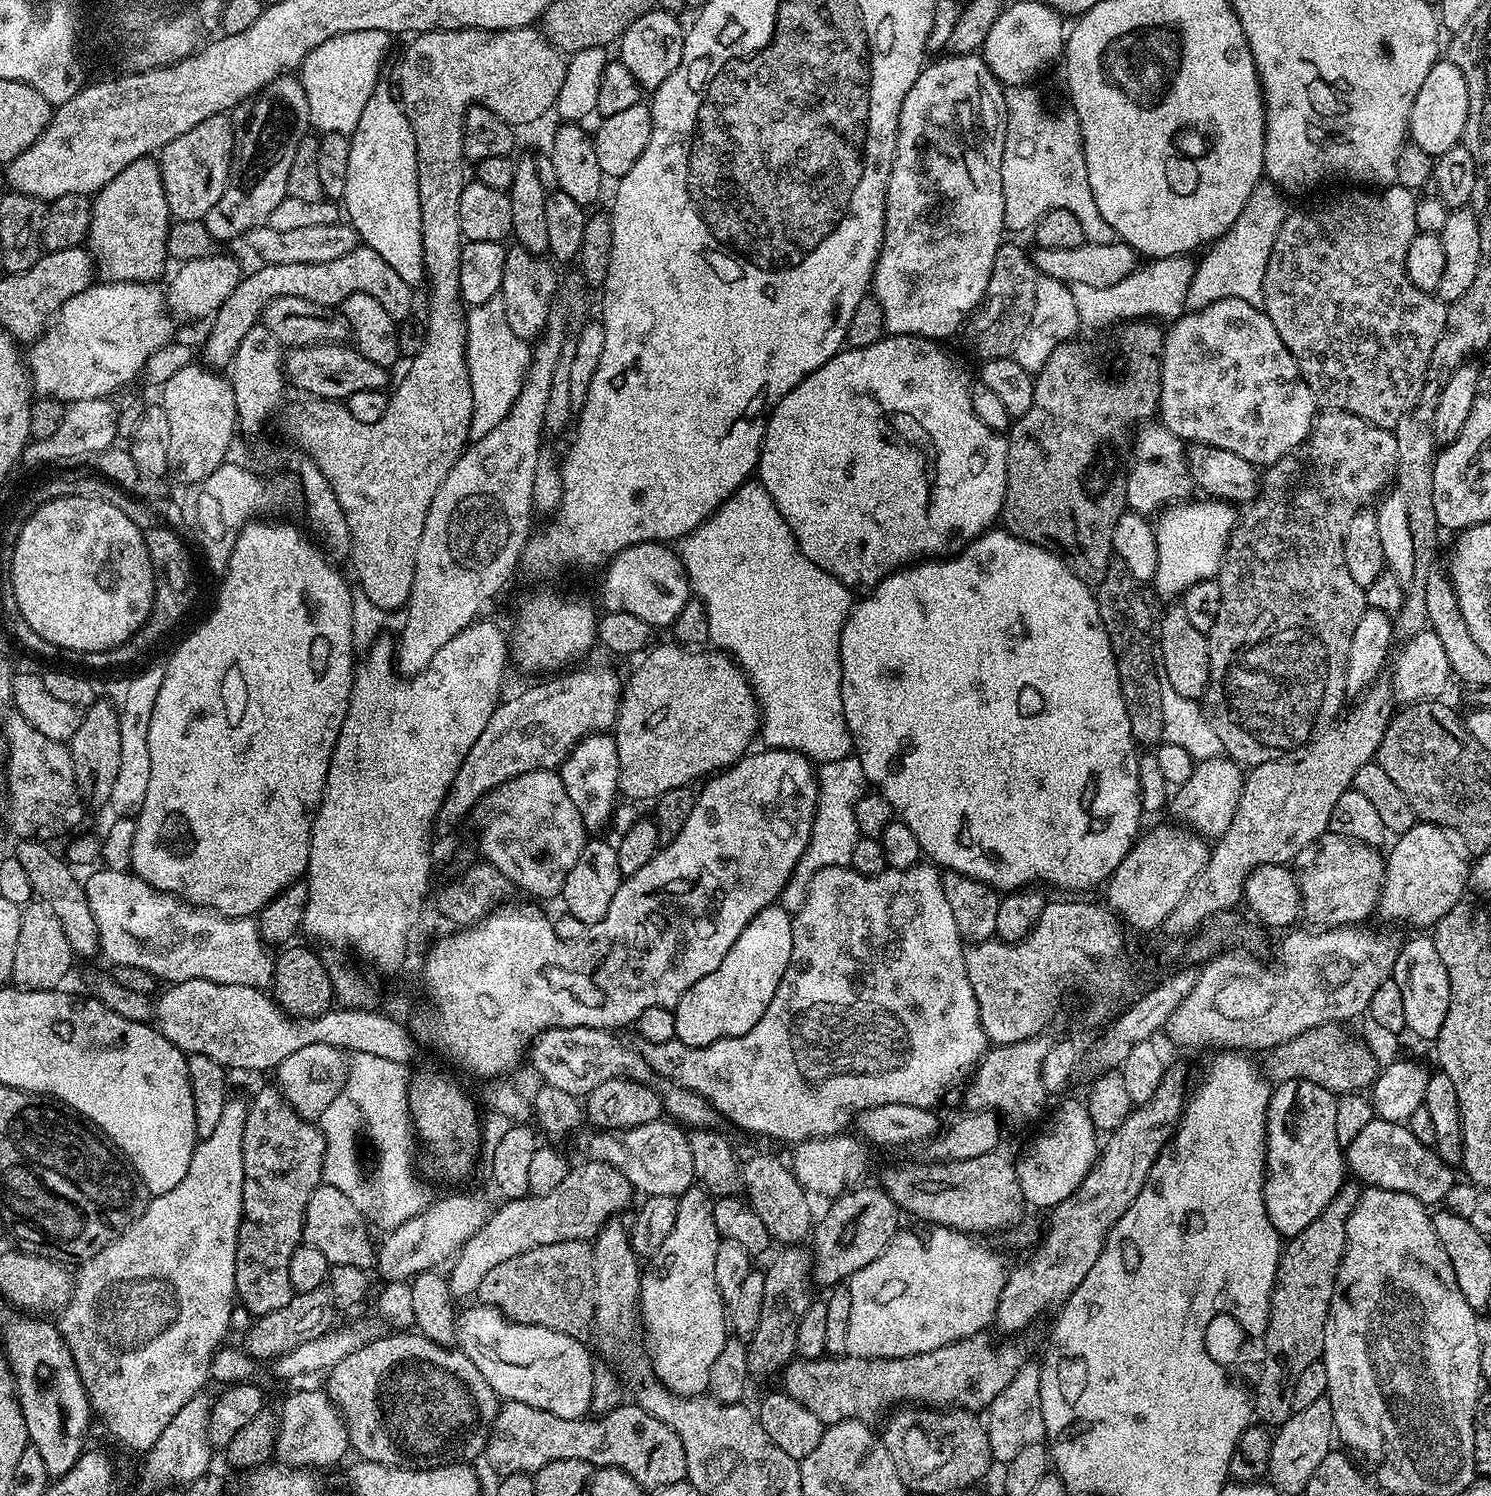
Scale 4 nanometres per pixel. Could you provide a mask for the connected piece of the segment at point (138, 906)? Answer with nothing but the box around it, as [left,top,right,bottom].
[83,867,276,990]

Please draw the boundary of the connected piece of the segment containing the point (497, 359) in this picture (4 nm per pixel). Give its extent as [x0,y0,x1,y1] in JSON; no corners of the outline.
[466,295,532,440]

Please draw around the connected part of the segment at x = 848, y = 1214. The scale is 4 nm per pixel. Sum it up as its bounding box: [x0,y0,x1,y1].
[810,1186,902,1290]

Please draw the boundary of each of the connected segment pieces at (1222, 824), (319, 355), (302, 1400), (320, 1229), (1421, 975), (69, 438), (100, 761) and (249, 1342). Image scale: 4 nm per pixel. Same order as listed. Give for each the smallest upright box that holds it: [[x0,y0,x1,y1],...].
[[1170,755,1246,842],[284,344,389,402],[274,1391,349,1470],[303,1183,377,1270],[1391,934,1450,1041],[22,398,121,468],[68,698,122,809],[243,1287,338,1362]]

